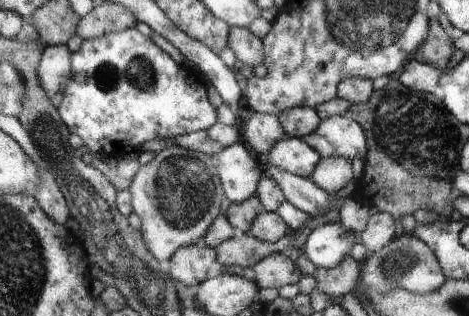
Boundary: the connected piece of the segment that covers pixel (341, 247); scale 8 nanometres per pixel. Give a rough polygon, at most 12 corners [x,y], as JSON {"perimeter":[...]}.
{"perimeter":[[327,223],[307,236],[304,254],[335,268],[355,246],[355,232]]}

